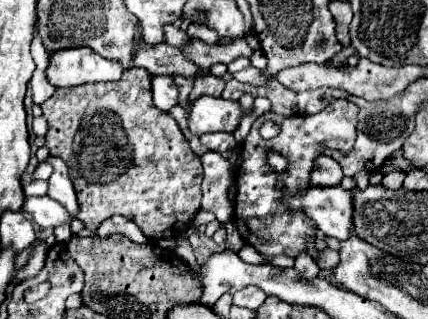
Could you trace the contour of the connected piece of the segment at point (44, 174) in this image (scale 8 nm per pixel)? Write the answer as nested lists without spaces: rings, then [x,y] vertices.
[[[42,163],[42,165],[38,165],[34,171],[28,171],[28,173],[24,173],[24,177],[22,177],[22,183],[26,185],[26,183],[30,183],[32,179],[48,179],[52,175],[52,165],[50,163]]]

